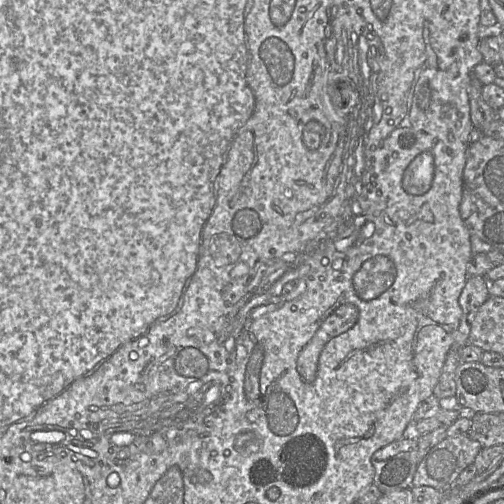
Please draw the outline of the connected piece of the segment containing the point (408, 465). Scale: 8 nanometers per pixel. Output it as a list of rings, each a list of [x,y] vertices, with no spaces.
[[[410,433],[372,456],[374,483],[382,493],[410,489],[419,464],[418,437]]]

